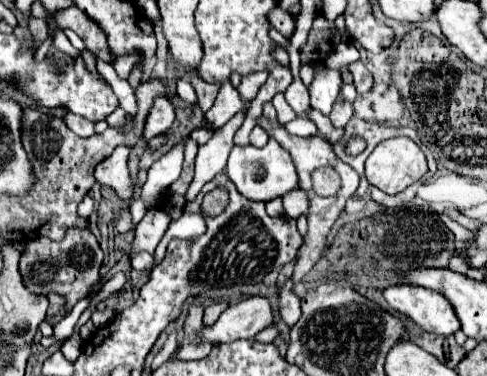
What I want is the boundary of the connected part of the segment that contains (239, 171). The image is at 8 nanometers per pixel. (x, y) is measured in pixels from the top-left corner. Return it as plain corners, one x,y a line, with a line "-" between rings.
269,139
269,143
265,147
239,147
235,145
229,153
229,163
223,171
227,175
227,179
237,187
237,191
249,199
249,201
271,201
277,197
283,197
285,193
289,193
299,181
297,181
297,171
293,169
293,159
289,157
289,153
277,145
277,141

